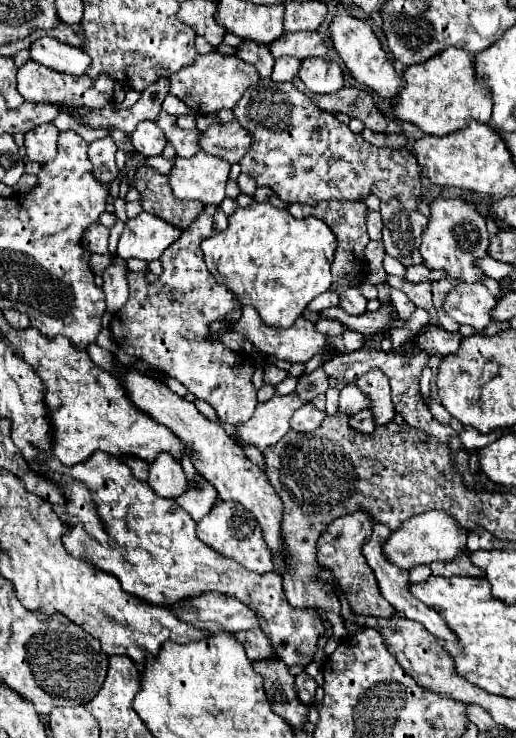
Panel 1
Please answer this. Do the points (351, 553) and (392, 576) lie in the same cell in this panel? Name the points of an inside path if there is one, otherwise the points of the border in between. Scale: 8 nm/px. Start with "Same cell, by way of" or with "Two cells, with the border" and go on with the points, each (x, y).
Two cells, with the border (374, 522), (369, 541), (365, 542), (362, 553), (366, 563), (369, 564), (374, 572), (381, 594), (395, 608), (396, 613)

